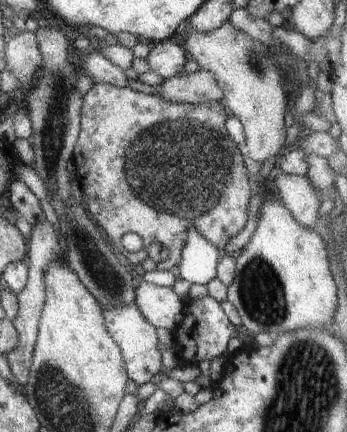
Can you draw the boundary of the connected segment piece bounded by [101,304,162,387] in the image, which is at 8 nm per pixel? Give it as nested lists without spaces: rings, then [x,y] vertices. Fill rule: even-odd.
[[[135,304],[111,309],[104,309],[101,306],[101,309],[103,310],[105,325],[110,336],[121,348],[128,380],[134,381],[139,387],[146,384],[146,382],[151,382],[154,375],[162,366],[161,353],[156,347],[158,344],[158,336],[156,335],[157,328],[152,326],[142,316],[142,313],[137,309]]]

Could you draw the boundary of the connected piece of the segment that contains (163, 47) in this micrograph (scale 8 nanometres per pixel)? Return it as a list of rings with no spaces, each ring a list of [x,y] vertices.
[[[166,39],[150,49],[145,59],[149,70],[166,80],[184,72],[184,64],[190,58],[181,46]]]

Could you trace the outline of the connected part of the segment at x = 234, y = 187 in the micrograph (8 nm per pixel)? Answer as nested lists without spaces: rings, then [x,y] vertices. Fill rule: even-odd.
[[[96,83],[83,96],[80,134],[72,158],[83,192],[83,205],[130,267],[149,265],[148,247],[154,242],[166,246],[170,252],[166,261],[154,266],[156,270],[169,271],[178,266],[191,228],[224,255],[224,246],[248,222],[247,210],[254,194],[250,173],[244,166],[238,145],[225,129],[225,120],[226,112],[220,101],[171,103],[158,95],[147,95],[109,83]],[[127,232],[136,232],[142,238],[141,251],[133,253],[124,248],[120,240]]]

